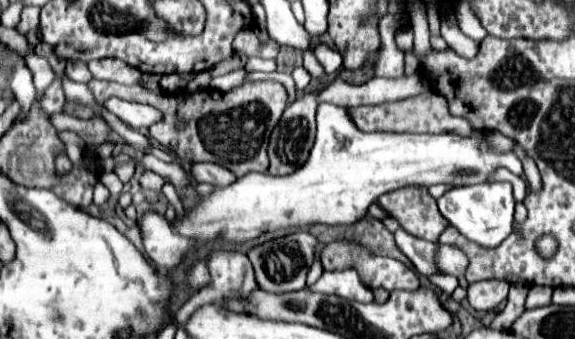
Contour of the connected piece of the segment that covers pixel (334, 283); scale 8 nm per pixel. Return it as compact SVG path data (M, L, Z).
M343 269L343 271L323 271L323 275L317 279L311 291L327 293L327 295L339 295L349 301L361 301L371 303L375 301L373 291L363 285L355 269Z

